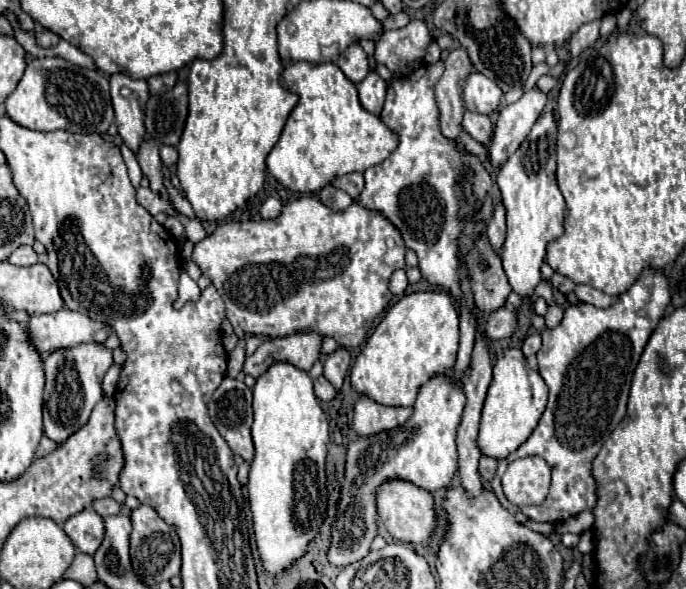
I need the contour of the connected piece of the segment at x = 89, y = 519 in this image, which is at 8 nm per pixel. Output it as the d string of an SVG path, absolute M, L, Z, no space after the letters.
M85 509L83 513L69 517L63 525L63 531L71 537L79 551L93 555L103 541L103 519L93 509Z

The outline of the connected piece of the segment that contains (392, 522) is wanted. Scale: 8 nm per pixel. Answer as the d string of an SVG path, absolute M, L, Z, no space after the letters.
M387 481L379 487L377 509L379 509L381 523L395 539L403 543L411 543L411 545L423 545L423 547L431 543L433 533L435 533L435 507L433 507L431 493L407 481Z

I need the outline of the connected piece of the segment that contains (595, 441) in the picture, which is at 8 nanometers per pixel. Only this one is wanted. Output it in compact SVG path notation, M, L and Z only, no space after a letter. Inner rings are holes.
M647 271L627 293L619 295L615 305L607 309L597 309L587 303L571 305L565 309L559 327L541 333L543 345L537 353L537 361L539 375L549 387L547 409L531 437L517 451L499 461L497 475L491 481L493 493L509 511L521 511L525 517L539 523L559 523L579 511L593 509L595 479L591 477L591 461L611 435L613 427L623 419L635 365L667 305L667 277L663 277L663 273ZM529 455L539 455L549 463L553 471L551 489L541 505L515 509L503 495L501 475L513 459Z

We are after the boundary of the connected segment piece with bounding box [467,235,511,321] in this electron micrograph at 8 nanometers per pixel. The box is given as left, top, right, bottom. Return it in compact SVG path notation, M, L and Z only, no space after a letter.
M485 235L475 241L475 249L467 255L467 267L473 277L471 287L475 293L475 303L483 313L483 321L487 321L493 311L505 305L511 285L501 267L501 259L495 255Z

